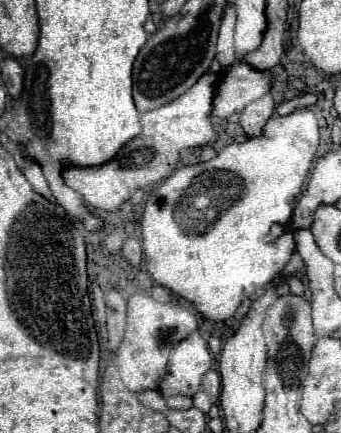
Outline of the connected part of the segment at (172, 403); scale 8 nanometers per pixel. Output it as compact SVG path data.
M174 395L174 397L168 397L166 403L168 403L170 409L188 409L188 407L192 407L192 397Z

